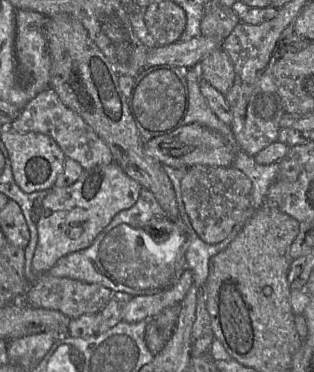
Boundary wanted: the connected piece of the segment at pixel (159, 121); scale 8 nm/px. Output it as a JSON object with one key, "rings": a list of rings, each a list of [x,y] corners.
{"rings":[[[169,65],[145,68],[135,77],[127,103],[144,142],[182,126],[188,103],[188,85],[184,70]]]}

